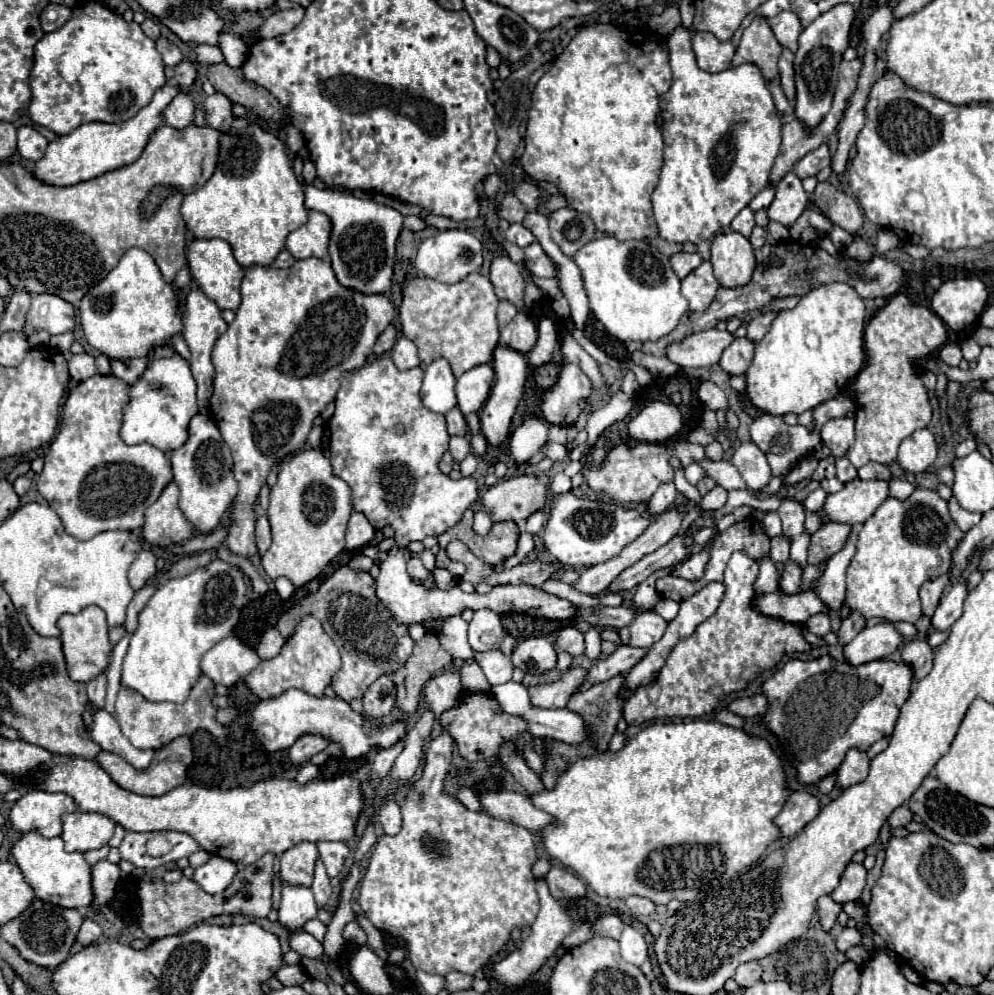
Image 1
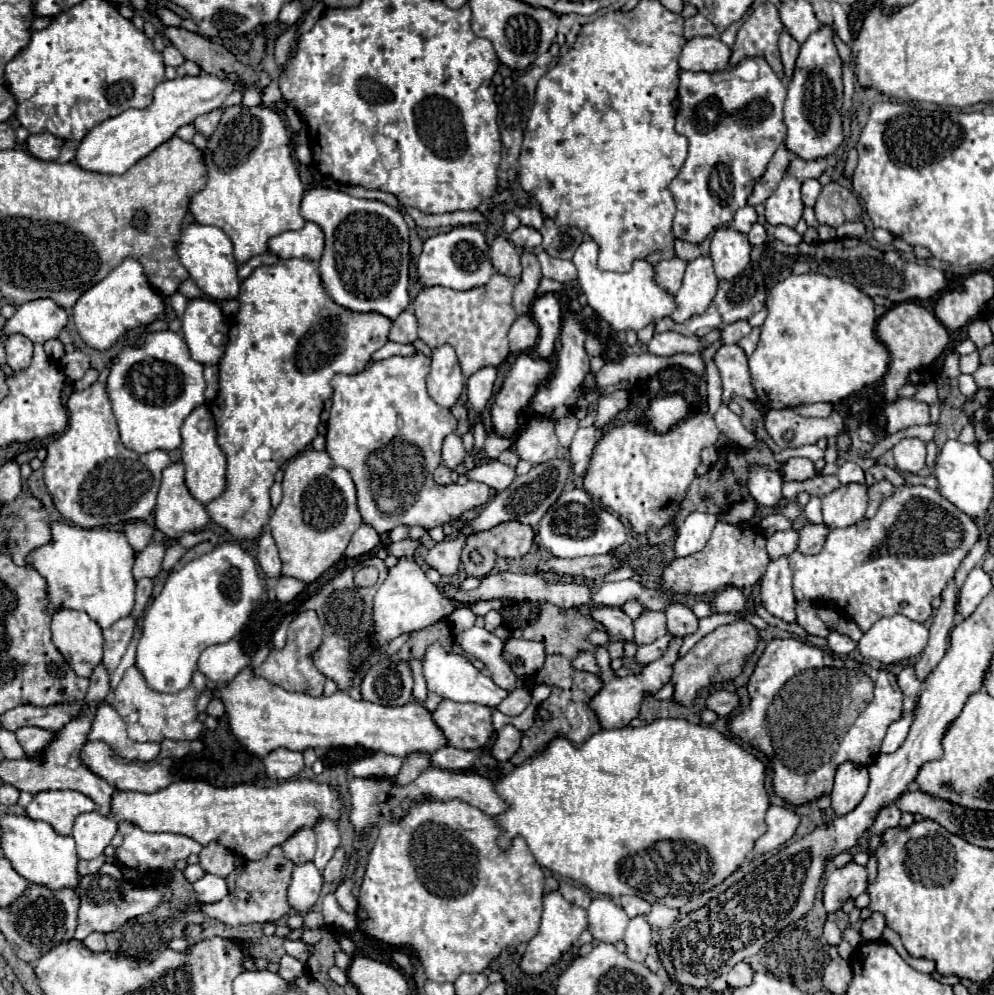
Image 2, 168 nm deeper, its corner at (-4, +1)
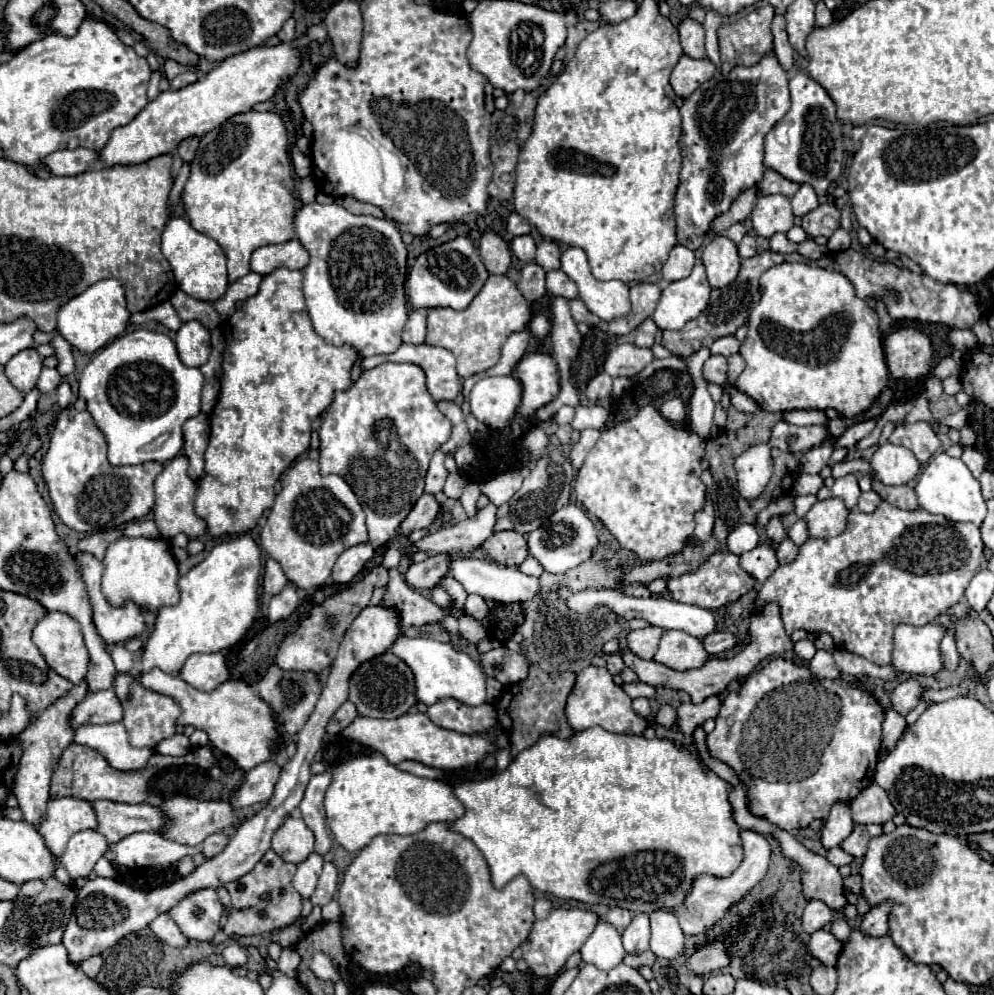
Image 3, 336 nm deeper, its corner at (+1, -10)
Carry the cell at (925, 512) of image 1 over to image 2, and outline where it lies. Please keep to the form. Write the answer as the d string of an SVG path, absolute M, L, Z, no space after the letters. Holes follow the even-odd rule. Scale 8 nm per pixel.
M904 484L880 504L876 516L864 518L846 528L830 530L820 554L804 556L796 550L788 556L790 570L794 574L794 598L796 602L810 600L814 604L822 602L830 608L838 606L858 624L862 632L868 632L880 618L894 614L904 614L918 622L926 622L932 614L932 598L942 594L976 540L976 522L968 514L960 512L954 504L944 500L936 488Z

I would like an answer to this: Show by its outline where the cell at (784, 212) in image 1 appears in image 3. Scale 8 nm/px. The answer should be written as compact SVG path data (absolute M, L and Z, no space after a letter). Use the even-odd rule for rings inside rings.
M761 195L751 213L753 229L761 237L787 233L793 227L791 201L785 195Z

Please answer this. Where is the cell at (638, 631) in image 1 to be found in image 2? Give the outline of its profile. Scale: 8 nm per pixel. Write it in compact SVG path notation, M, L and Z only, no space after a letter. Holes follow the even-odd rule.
M646 612L634 620L636 644L650 644L666 634L666 616L662 612Z

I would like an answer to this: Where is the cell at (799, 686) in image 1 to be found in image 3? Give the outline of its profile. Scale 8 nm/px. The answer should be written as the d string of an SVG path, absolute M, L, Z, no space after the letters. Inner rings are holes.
M777 657L773 661L769 661L761 671L749 675L749 679L741 685L739 691L733 691L727 695L727 699L721 705L721 711L717 715L717 725L713 729L713 733L707 735L707 747L711 751L713 757L721 759L723 763L731 765L737 775L741 777L741 781L747 787L749 793L749 805L751 805L751 813L765 817L769 823L777 825L779 829L791 831L791 829L803 829L807 827L813 819L825 819L829 815L829 809L835 801L851 801L855 795L859 795L859 791L863 791L867 785L873 783L873 775L875 775L875 765L879 759L879 747L881 747L881 725L885 719L885 711L881 707L881 703L875 699L873 693L855 687L843 679L815 679L811 669L803 663L795 663L793 659L783 659ZM739 759L745 761L749 771L739 771Z

